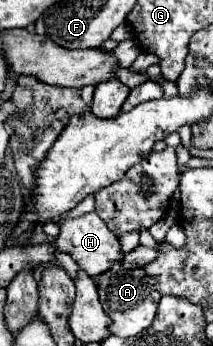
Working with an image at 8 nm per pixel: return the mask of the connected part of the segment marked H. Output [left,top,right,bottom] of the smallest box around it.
[55,214,123,278]

